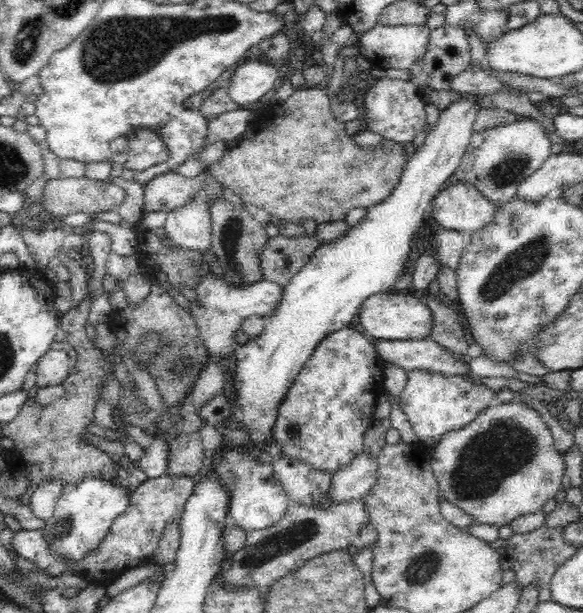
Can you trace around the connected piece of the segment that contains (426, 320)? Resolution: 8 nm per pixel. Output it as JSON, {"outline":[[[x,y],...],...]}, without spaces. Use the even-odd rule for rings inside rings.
{"outline":[[[384,292],[369,297],[362,305],[355,319],[365,329],[368,337],[377,340],[415,340],[431,337],[433,328],[433,313],[411,293]]]}

